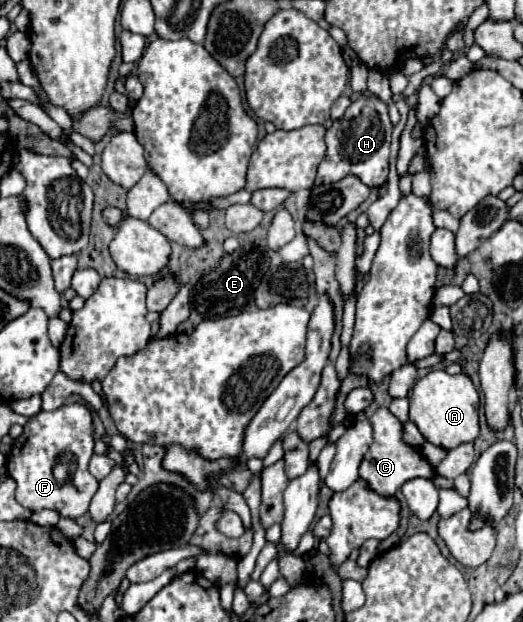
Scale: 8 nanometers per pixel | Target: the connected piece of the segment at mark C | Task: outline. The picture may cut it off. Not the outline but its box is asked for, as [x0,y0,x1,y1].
[359,408,435,496]

